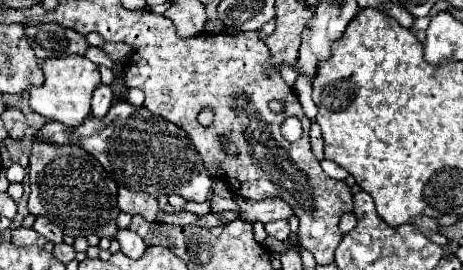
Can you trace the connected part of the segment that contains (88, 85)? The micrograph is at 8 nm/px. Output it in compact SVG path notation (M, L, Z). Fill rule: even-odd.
M68 55L60 59L48 59L42 63L44 83L30 87L30 107L44 115L48 121L60 121L68 127L78 127L90 113L92 91L100 83L98 65L80 55Z

